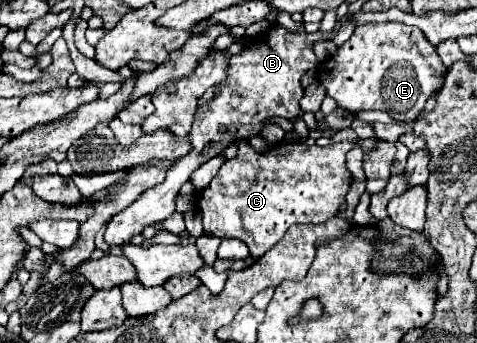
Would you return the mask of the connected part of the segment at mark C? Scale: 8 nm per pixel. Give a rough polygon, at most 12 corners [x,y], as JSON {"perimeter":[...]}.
{"perimeter":[[241,141],[197,199],[205,233],[259,259],[325,223],[355,181],[327,147]]}

